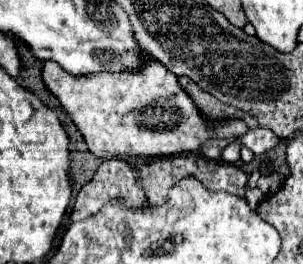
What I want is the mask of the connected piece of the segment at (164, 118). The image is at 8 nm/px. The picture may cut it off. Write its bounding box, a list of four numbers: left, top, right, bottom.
[42,55,248,159]

